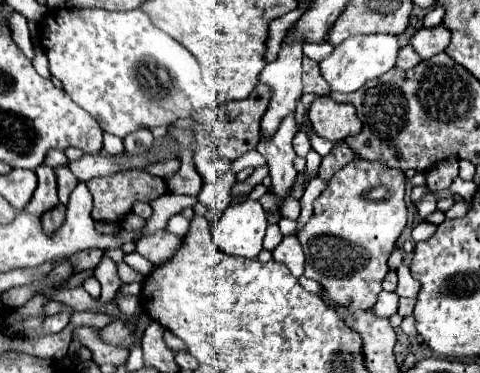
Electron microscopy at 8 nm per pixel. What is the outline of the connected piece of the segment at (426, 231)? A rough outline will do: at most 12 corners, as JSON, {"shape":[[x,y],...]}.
{"shape":[[423,221],[412,230],[416,242],[428,240],[437,225]]}

